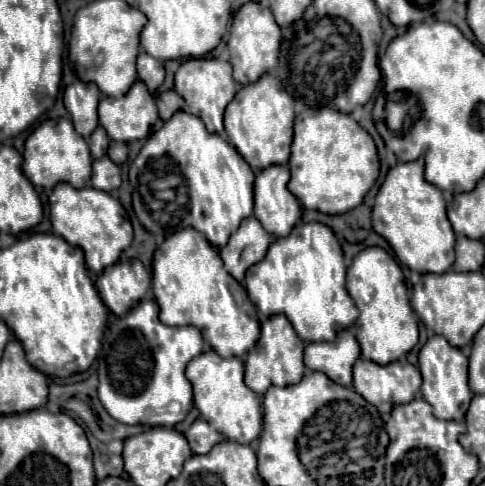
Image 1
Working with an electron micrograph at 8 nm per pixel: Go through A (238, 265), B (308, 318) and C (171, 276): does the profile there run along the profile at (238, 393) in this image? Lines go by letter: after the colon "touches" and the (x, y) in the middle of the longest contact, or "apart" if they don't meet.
A: apart
B: apart
C: touches (223, 356)

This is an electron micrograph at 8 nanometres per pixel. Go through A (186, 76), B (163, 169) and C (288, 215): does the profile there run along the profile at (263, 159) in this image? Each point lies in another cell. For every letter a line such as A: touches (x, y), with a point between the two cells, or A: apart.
A: touches (224, 111)
B: touches (240, 155)
C: touches (270, 165)

